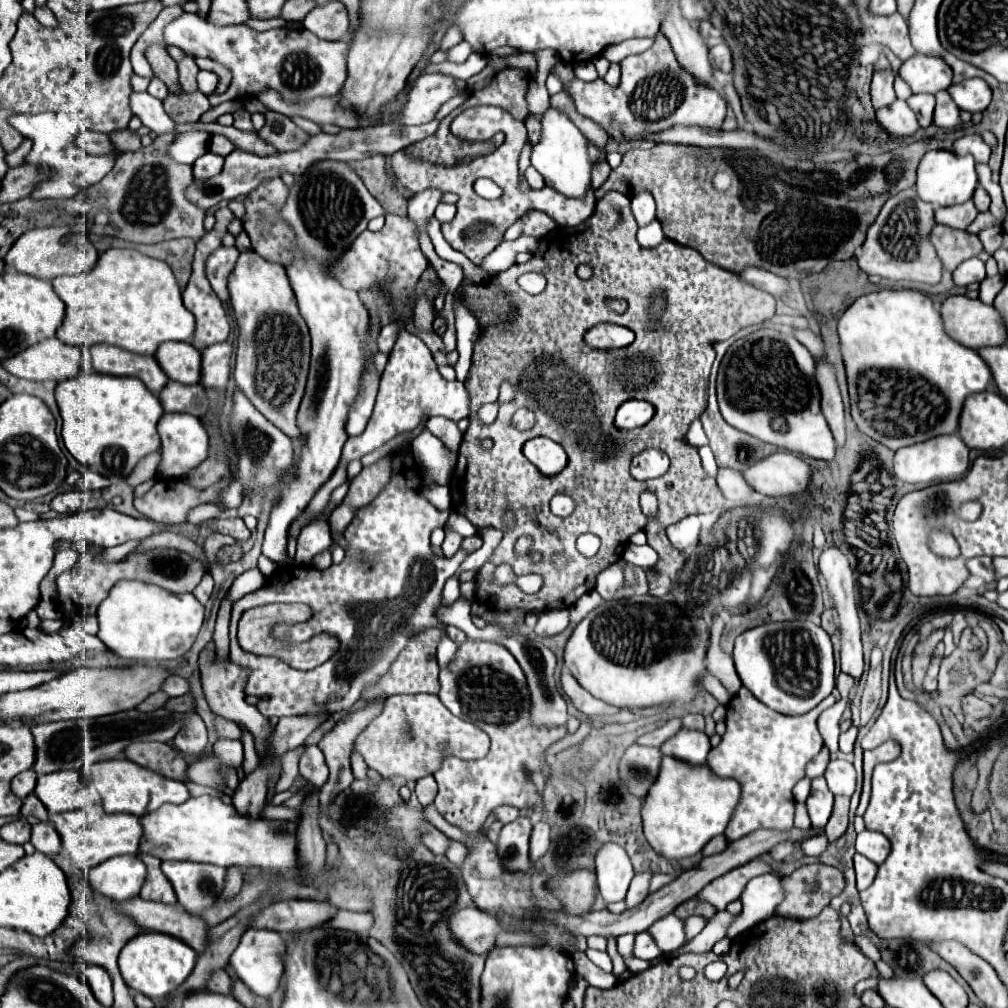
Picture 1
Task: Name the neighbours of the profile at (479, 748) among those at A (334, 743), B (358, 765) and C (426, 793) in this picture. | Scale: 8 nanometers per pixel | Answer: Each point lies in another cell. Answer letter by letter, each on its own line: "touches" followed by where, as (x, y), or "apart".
A: touches (368, 723)
B: touches (362, 757)
C: touches (422, 776)

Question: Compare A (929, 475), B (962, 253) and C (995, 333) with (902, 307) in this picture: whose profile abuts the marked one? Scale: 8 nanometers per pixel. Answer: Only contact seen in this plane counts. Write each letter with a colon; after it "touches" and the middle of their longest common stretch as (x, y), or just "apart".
A: touches (926, 439)
B: apart
C: touches (953, 338)

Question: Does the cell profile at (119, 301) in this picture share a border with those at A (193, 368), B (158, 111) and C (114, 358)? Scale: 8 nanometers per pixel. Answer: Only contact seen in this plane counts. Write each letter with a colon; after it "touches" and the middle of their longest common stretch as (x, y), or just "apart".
A: touches (167, 341)
B: apart
C: touches (122, 348)

